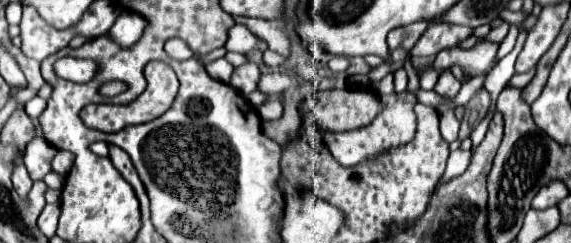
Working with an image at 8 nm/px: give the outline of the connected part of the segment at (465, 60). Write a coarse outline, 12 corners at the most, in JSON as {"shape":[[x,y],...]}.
{"shape":[[480,42],[470,50],[448,48],[434,68],[456,62],[472,76],[494,66],[498,44]]}

